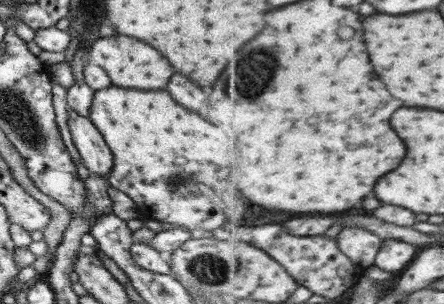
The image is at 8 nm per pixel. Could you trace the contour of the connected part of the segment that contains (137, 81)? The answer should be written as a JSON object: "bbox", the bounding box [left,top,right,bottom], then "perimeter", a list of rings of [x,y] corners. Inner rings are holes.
{"bbox":[88,35,172,89],"perimeter":[[[112,35],[112,37],[100,38],[94,45],[91,45],[88,53],[89,61],[101,67],[104,73],[116,87],[128,87],[128,89],[164,89],[170,75],[172,67],[168,61],[154,51],[150,45],[130,39],[126,35]]]}

